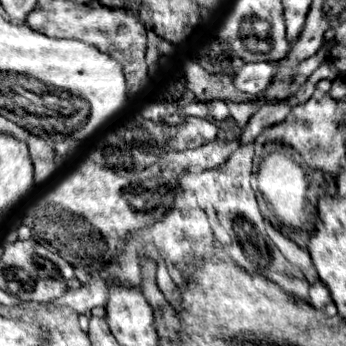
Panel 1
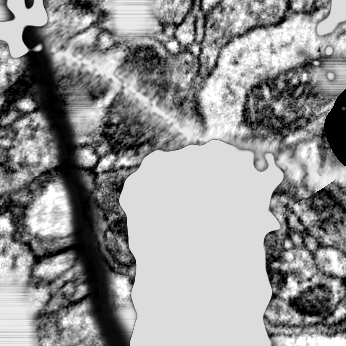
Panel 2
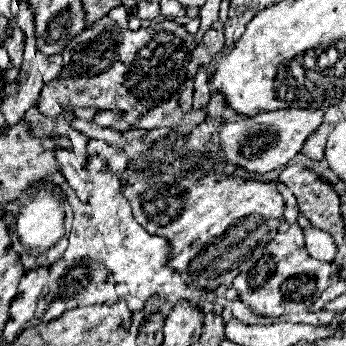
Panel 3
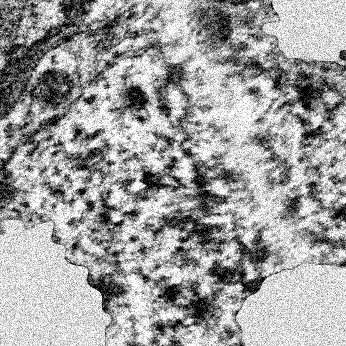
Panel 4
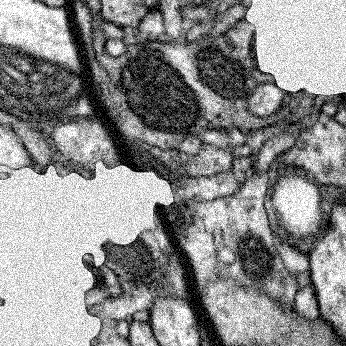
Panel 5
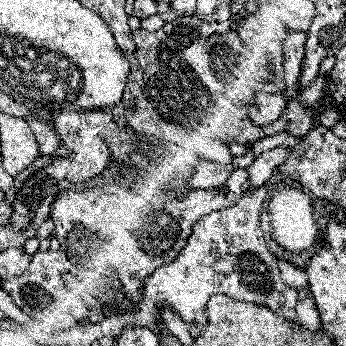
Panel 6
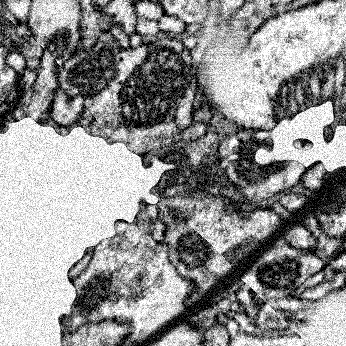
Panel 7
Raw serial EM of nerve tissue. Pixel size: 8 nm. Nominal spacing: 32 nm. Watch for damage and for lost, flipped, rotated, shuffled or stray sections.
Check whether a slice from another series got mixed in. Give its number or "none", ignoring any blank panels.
4

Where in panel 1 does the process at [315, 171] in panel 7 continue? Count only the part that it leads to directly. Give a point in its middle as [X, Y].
[43, 155]

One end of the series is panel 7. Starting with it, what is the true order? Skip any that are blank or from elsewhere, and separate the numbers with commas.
7, 3, 2, 6, 5, 1

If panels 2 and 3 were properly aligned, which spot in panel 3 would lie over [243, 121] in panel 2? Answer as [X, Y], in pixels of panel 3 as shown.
[274, 94]

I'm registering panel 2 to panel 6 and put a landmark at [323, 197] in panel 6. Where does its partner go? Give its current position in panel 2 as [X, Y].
[22, 183]

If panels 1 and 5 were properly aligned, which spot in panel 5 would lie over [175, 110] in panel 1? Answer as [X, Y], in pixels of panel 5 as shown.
[186, 137]

